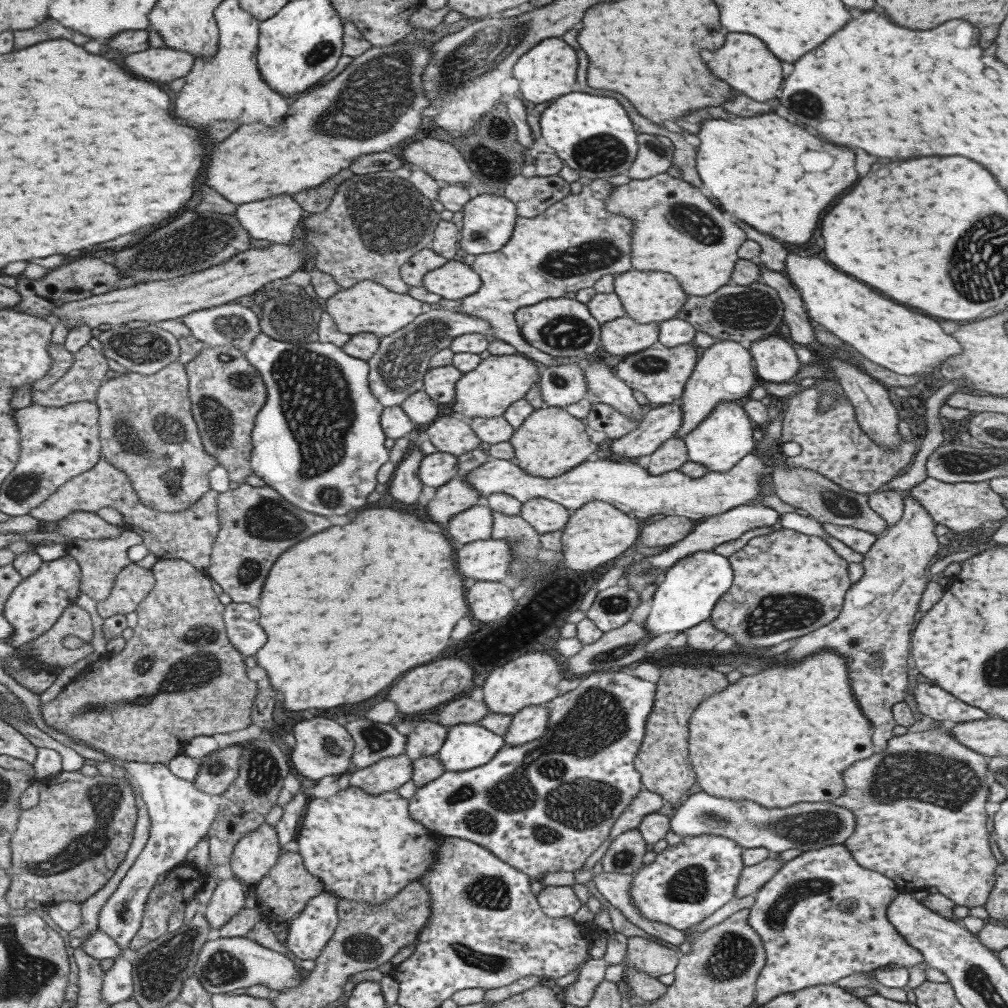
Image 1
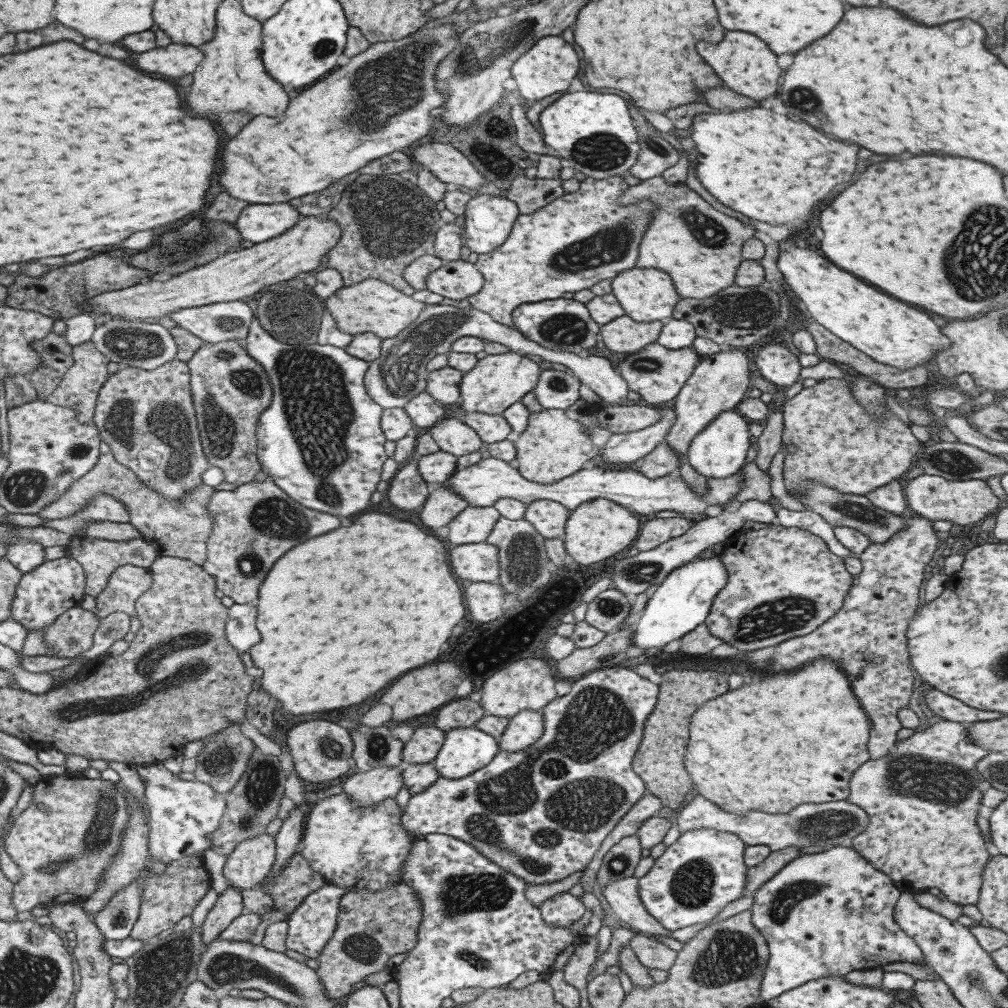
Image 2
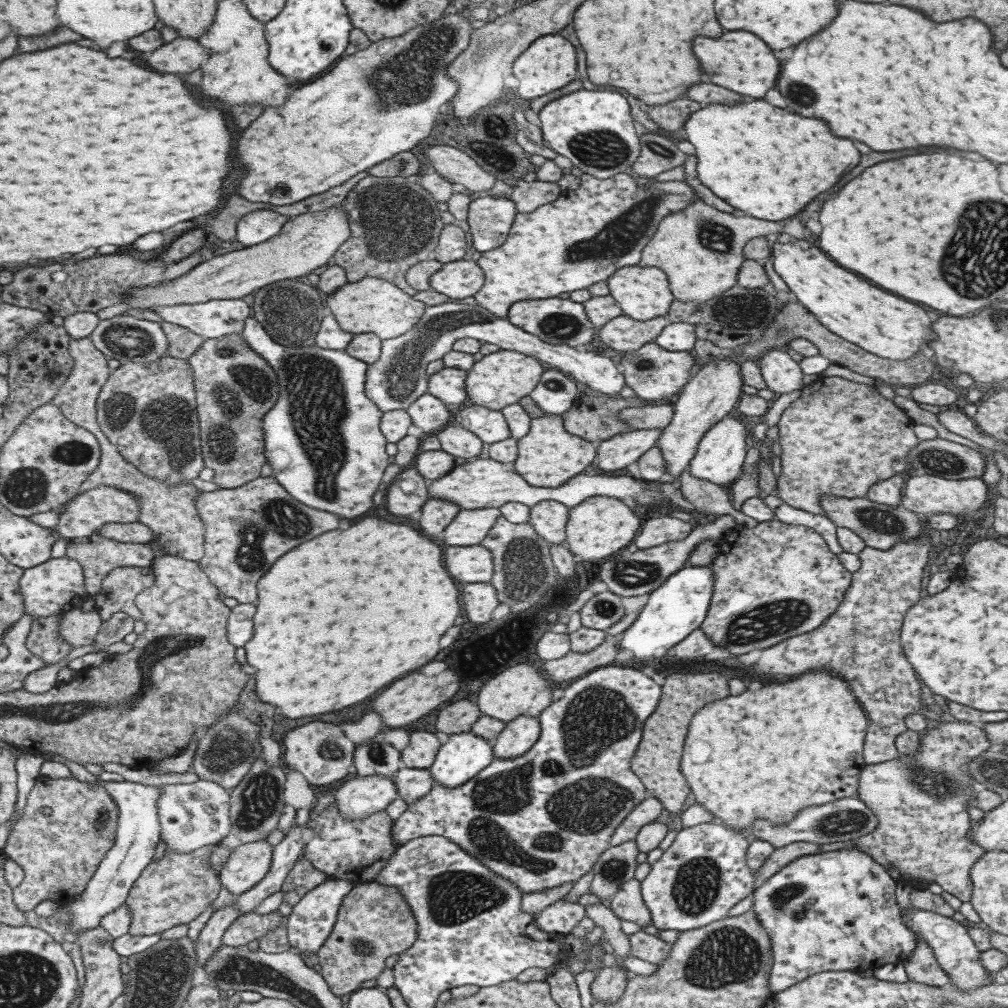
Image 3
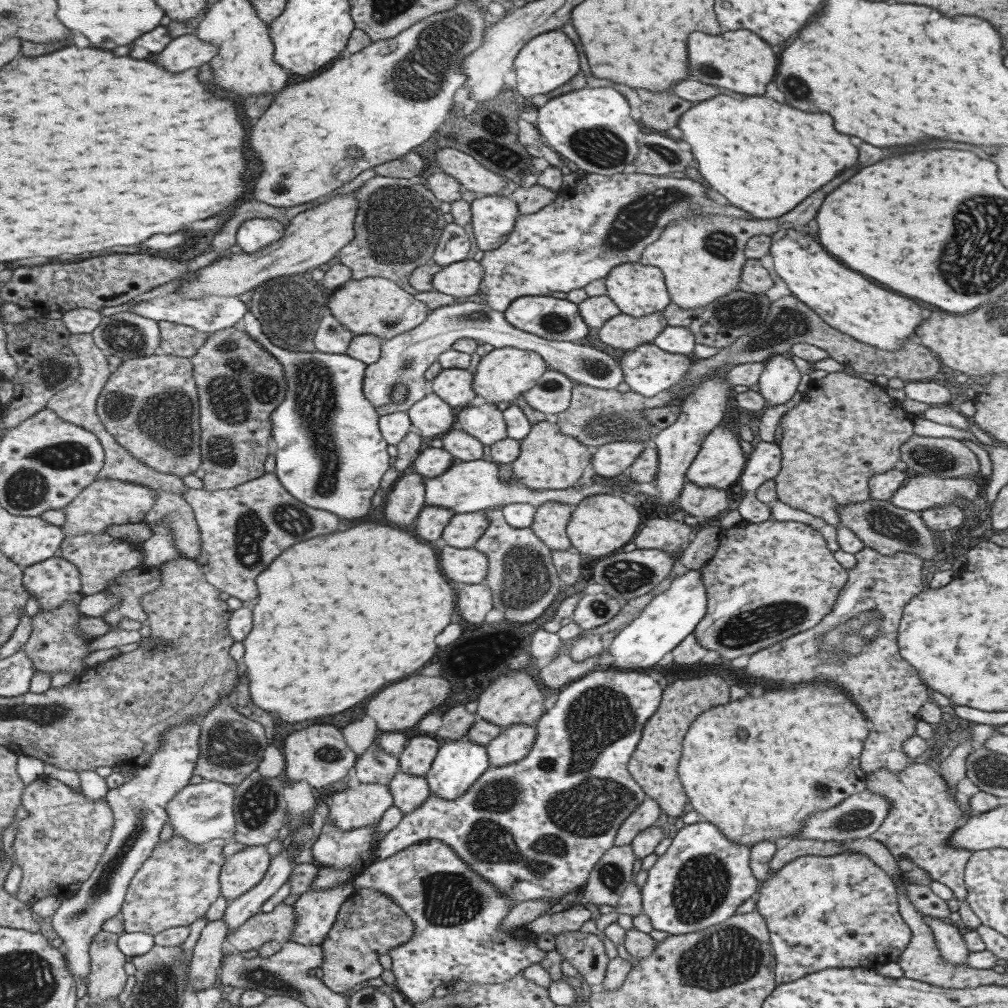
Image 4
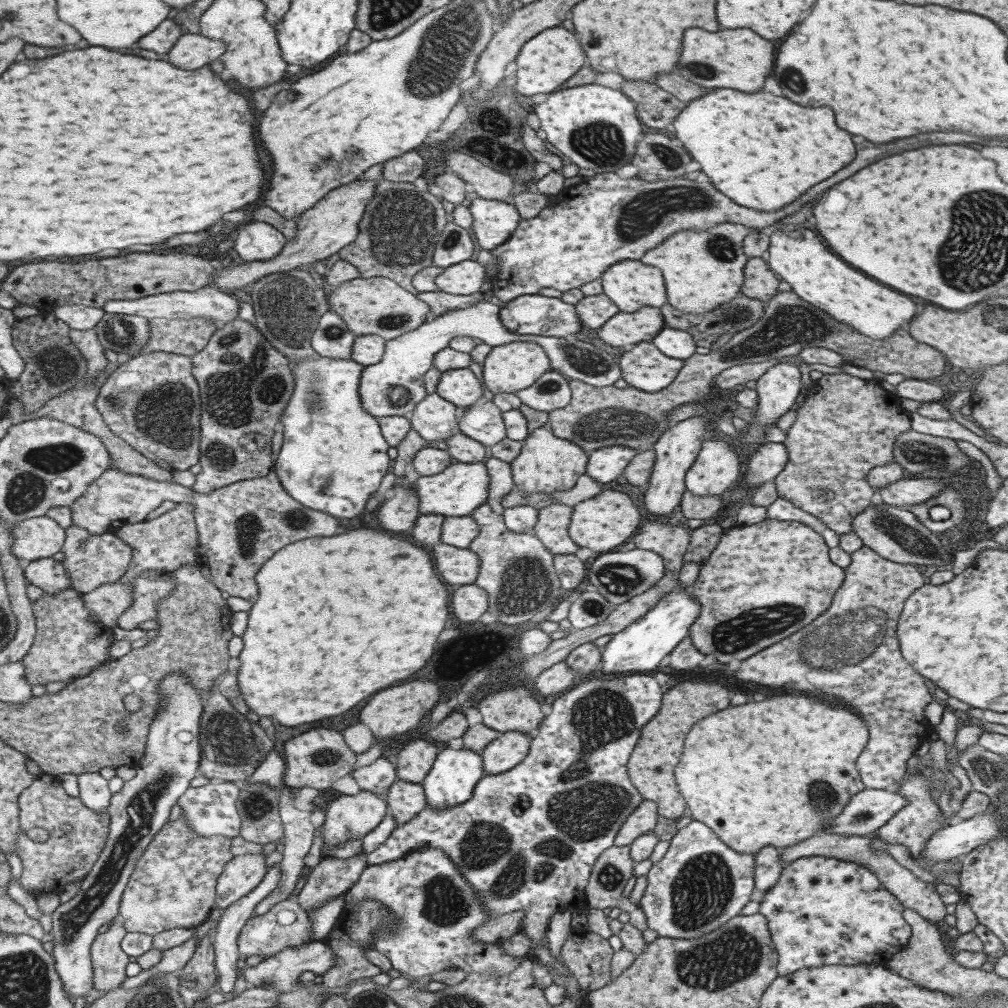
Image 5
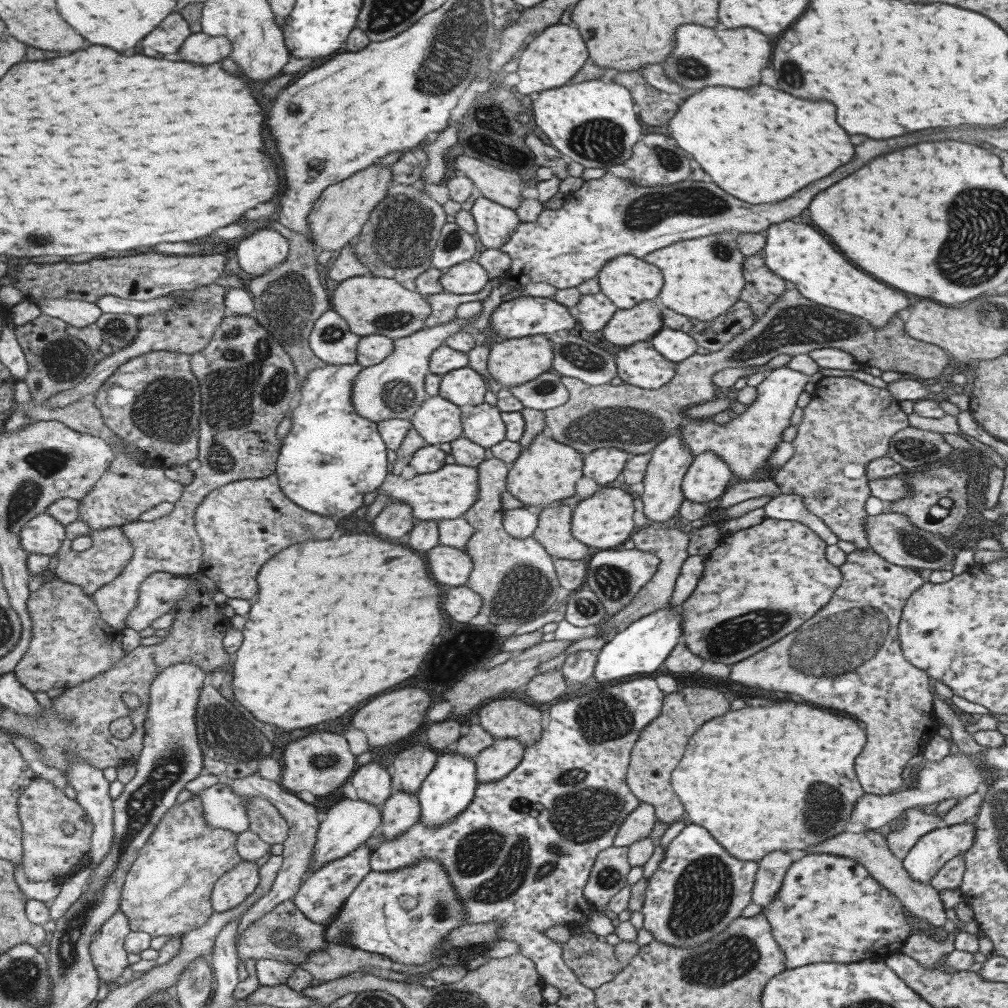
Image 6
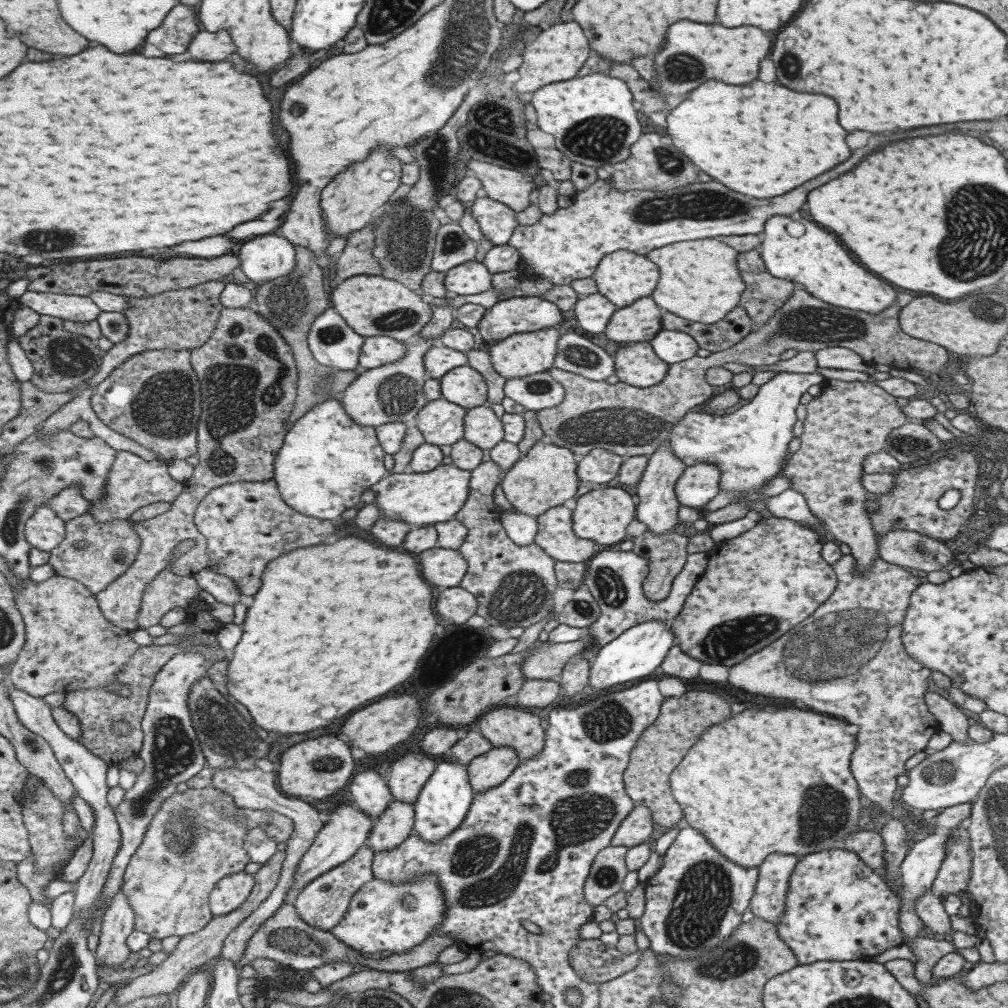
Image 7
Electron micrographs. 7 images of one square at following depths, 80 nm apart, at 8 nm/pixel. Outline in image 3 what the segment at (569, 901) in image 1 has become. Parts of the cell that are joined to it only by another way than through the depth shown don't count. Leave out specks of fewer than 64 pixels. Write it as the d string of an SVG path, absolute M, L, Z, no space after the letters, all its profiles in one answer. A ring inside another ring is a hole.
M562 898L543 908L535 918L539 930L565 935L584 916L584 906L579 905L577 901L569 902Z

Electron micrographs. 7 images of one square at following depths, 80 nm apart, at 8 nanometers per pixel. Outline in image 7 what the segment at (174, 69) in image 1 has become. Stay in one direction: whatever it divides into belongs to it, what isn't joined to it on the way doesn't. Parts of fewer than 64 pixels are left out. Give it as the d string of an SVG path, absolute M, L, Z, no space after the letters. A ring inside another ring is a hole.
M204 30L197 32L193 42L189 42L189 46L187 46L189 56L195 60L203 60L203 62L225 60L225 57L233 54L235 50L229 33L225 33L223 30L215 33Z

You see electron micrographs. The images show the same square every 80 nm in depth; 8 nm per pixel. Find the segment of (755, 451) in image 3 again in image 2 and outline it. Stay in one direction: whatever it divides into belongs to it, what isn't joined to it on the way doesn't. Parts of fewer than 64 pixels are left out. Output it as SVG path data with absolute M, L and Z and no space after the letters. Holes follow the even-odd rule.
M754 460L744 462L740 468L743 485L741 490L733 497L733 500L742 503L748 500L755 500L771 505L776 511L780 507L778 502L771 502L772 495L769 489L770 477L768 474L757 468Z

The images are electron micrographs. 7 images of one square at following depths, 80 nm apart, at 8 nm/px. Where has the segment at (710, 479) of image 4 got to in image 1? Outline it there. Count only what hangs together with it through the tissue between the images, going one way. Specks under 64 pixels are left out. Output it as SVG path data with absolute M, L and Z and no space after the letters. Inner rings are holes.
M721 401L682 439L686 446L687 460L706 466L706 472L724 473L746 454L753 452L757 443L751 437L751 421L745 414L741 401Z

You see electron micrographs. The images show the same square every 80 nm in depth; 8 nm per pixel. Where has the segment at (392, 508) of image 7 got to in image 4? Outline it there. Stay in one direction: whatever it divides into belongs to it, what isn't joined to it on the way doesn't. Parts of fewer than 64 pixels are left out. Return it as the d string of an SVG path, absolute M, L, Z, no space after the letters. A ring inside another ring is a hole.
M482 459L461 461L458 464L450 465L443 474L425 480L423 483L424 505L445 508L445 510L451 510L453 514L485 511L514 503L526 503L534 507L547 502L577 505L584 497L590 495L611 494L611 491L615 490L615 486L617 486L617 482L613 482L613 484L591 482L589 486L574 485L563 490L529 490L529 487L525 487L518 481L514 482L509 479L509 484L507 484L501 480L498 466L493 461Z

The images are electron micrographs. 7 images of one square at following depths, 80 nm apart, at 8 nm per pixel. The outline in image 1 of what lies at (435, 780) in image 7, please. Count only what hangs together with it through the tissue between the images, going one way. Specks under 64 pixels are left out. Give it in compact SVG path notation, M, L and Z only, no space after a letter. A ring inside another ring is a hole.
M478 723L454 724L446 728L446 737L439 747L436 757L443 766L443 772L465 772L486 762L504 745L504 738L493 734Z

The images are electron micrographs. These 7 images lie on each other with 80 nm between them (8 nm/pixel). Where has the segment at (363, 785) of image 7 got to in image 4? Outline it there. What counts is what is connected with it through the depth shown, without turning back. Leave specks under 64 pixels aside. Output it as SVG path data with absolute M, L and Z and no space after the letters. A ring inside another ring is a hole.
M377 737L373 739L364 752L356 755L354 767L355 776L360 783L381 783L387 785L399 771L398 759L385 752L379 746Z

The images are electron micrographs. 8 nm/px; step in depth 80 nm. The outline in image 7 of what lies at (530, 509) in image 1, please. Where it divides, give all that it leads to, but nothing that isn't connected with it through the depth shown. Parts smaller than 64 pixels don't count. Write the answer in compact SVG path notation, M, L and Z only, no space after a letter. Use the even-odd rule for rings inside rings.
M559 505L536 518L534 544L553 561L579 563L591 559L599 550L595 542L573 535L571 514L571 510Z

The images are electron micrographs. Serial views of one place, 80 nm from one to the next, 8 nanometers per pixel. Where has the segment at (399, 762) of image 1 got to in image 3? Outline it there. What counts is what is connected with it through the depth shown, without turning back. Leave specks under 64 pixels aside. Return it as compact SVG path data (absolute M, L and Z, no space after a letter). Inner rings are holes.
M356 775L341 783L334 793L341 816L353 820L385 809L397 791L392 777Z

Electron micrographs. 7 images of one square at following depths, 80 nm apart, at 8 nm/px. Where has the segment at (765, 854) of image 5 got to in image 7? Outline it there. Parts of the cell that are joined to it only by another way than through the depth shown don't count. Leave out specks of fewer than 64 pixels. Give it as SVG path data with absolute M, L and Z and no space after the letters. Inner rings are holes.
M771 853L758 866L758 877L748 908L754 917L775 924L782 915L788 878L797 858L792 854Z

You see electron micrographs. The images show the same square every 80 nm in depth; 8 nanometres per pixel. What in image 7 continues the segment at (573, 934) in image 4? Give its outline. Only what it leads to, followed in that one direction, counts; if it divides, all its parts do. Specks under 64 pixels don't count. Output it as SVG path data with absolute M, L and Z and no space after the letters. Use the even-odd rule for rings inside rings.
M598 938L581 939L569 949L569 967L579 979L595 985L602 984L621 976L637 966L640 951L621 954L615 947L609 948Z

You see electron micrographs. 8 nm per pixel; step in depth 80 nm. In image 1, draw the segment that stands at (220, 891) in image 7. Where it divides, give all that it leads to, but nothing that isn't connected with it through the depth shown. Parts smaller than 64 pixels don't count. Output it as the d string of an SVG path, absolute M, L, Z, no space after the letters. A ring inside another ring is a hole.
M260 824L235 843L229 859L233 877L245 884L256 883L269 872L280 853L274 826Z

